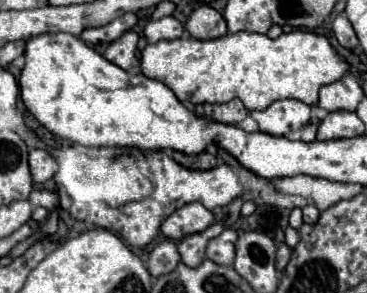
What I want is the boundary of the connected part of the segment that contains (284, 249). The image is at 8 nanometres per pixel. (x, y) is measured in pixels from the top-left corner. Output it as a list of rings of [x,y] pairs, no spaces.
[[[280,243],[278,245],[278,253],[276,253],[276,269],[278,271],[284,271],[284,267],[286,267],[286,263],[288,263],[288,259],[290,259],[290,247],[286,245],[286,243]]]

